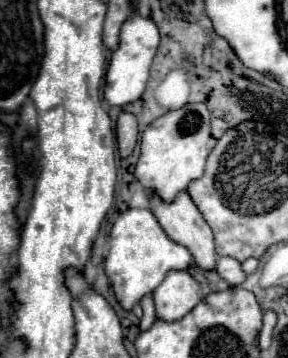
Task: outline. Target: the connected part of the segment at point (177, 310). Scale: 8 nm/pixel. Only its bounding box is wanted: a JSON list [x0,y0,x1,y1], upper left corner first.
[154,270,200,320]

